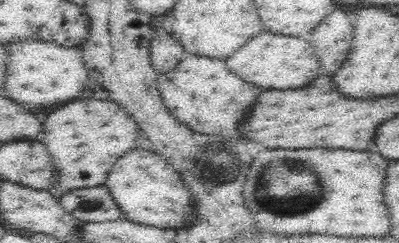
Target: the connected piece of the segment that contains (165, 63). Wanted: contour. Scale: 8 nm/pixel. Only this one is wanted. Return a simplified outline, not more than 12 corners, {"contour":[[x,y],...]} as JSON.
{"contour":[[153,25],[150,64],[167,73],[185,55],[162,25]]}

